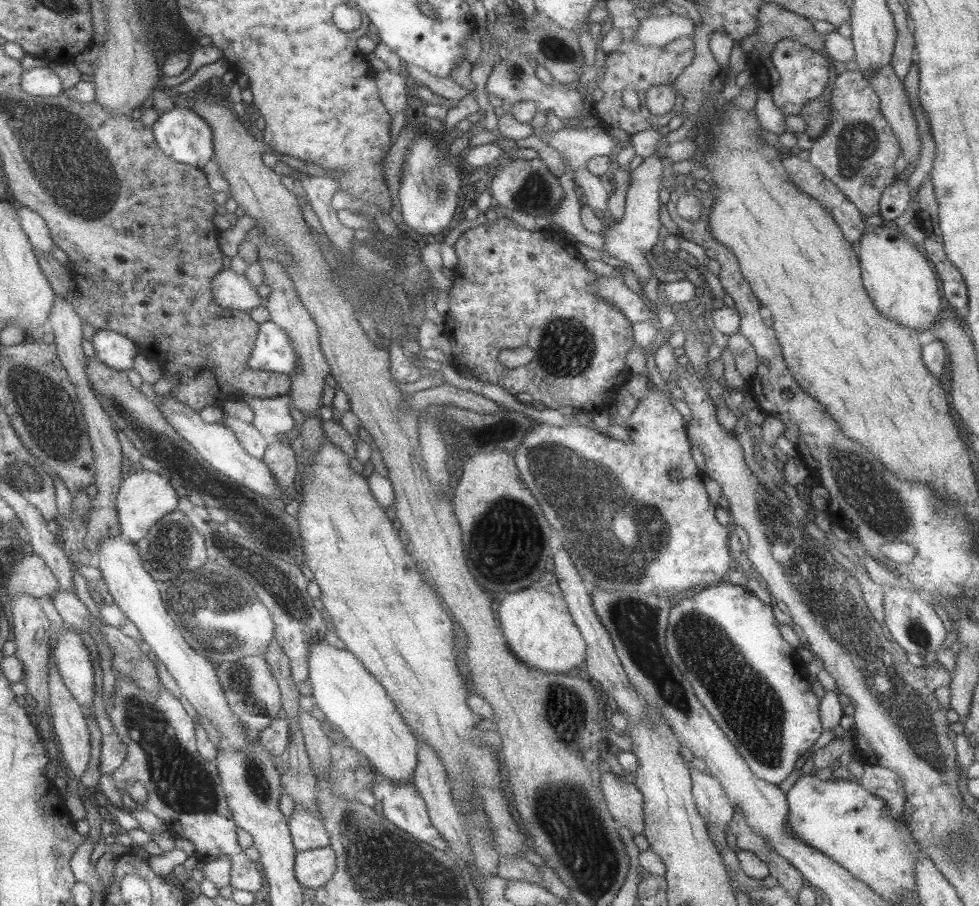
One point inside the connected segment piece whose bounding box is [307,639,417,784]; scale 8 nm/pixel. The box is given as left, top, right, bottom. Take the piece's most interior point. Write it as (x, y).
(352, 700)

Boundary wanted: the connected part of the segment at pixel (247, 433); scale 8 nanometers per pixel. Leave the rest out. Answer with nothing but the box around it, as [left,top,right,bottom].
[220,410,268,459]

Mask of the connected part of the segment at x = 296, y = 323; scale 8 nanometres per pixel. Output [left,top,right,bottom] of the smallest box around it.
[256,259,330,457]

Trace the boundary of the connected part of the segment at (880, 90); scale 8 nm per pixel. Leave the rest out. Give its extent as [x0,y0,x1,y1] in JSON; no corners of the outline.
[861,63,920,166]

